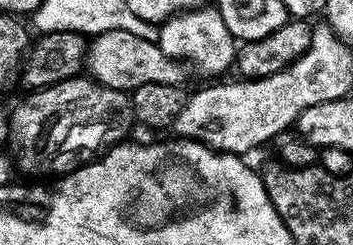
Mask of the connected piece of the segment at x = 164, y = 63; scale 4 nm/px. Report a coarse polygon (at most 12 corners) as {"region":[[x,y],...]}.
{"region":[[132,32],[95,34],[85,69],[102,86],[185,83],[187,67]]}

